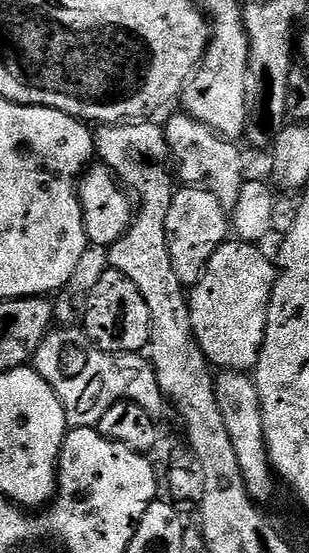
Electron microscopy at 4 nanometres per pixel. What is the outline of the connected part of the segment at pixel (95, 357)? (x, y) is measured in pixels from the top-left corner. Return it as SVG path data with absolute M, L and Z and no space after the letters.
M80 330L50 331L34 354L33 367L50 384L64 406L66 425L72 429L96 427L112 404L131 401L152 417L165 408L152 363L141 354L111 354L89 345Z

